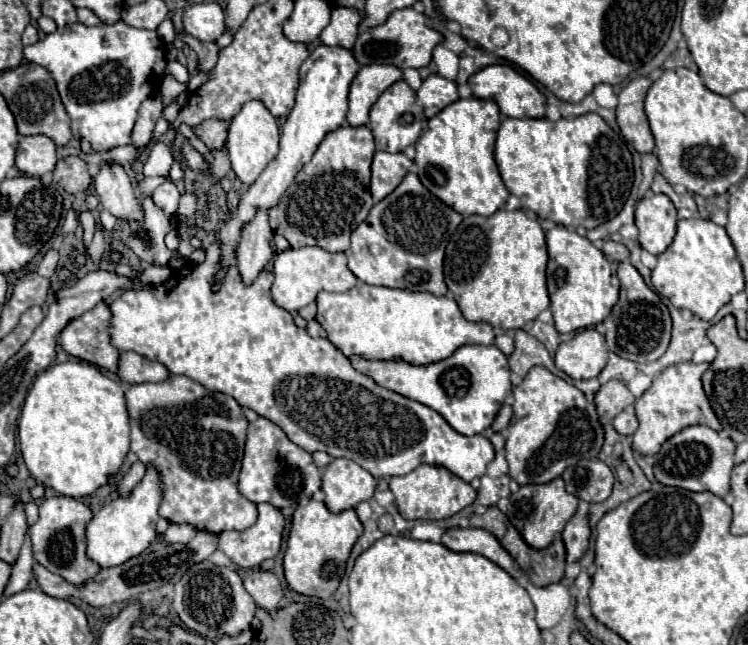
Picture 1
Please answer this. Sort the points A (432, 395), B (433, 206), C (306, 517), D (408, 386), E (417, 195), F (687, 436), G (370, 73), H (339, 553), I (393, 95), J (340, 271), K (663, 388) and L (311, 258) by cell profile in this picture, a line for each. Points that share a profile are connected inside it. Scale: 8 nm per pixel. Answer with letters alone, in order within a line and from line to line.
A D
B E
C H
F
G
I
J L
K

